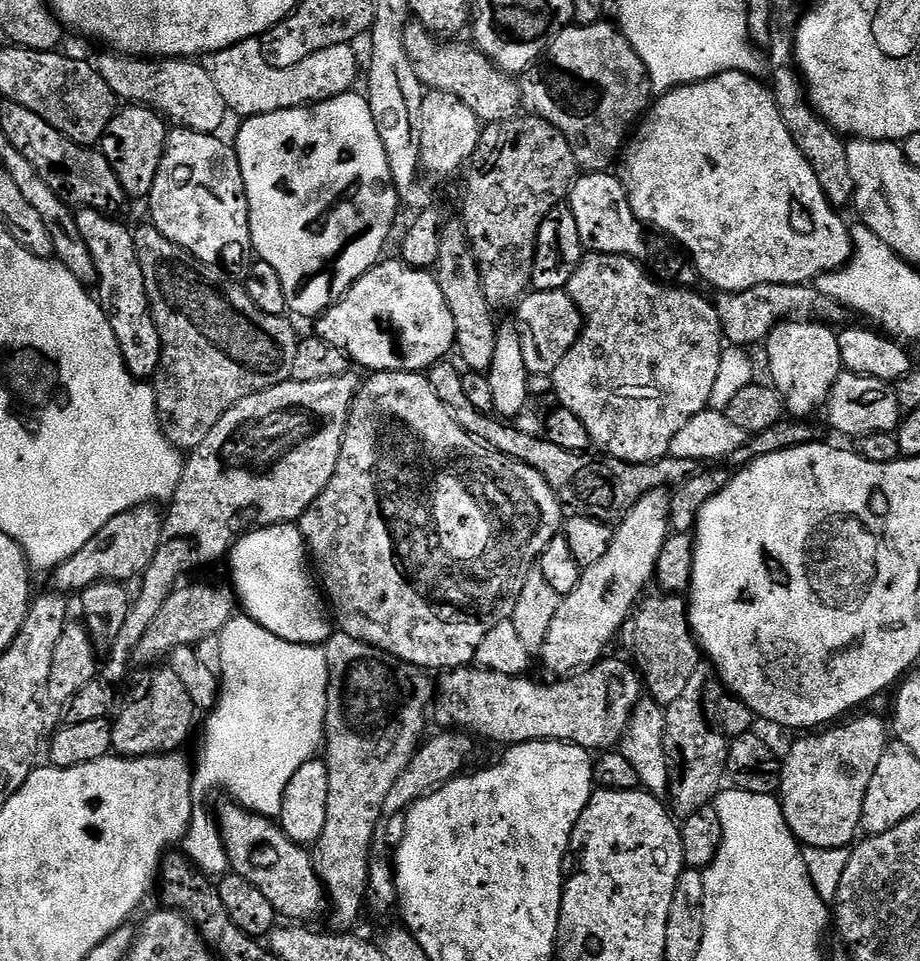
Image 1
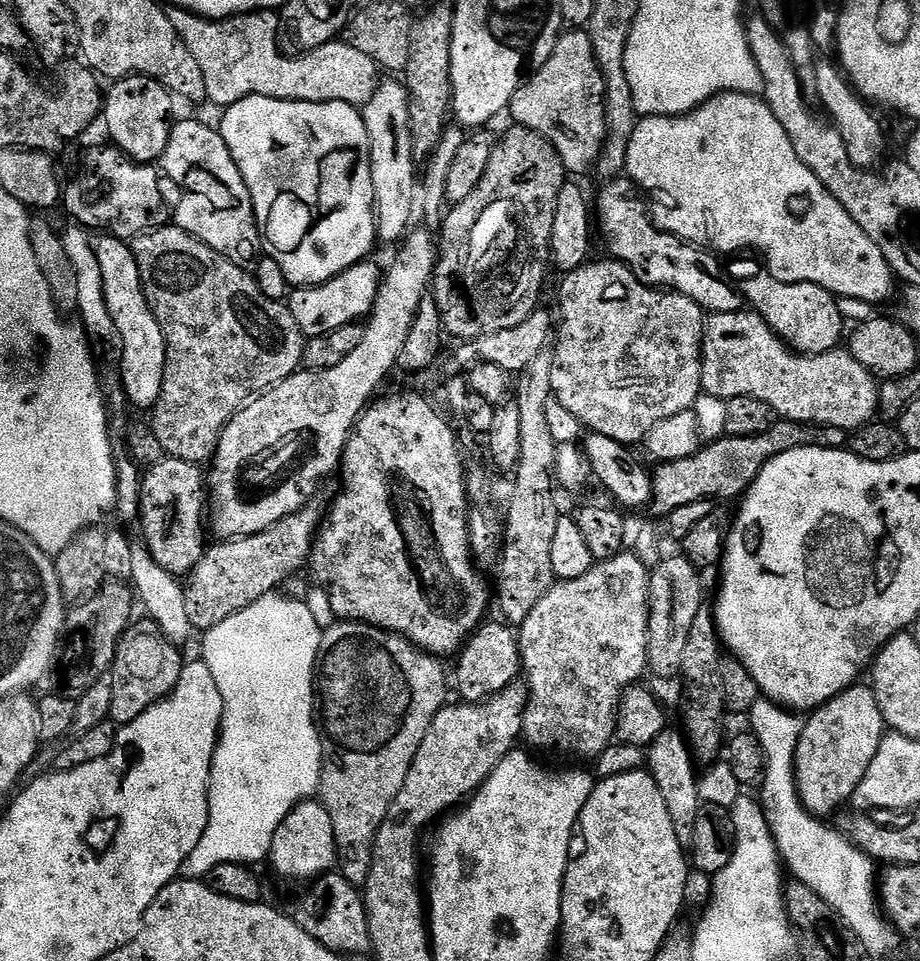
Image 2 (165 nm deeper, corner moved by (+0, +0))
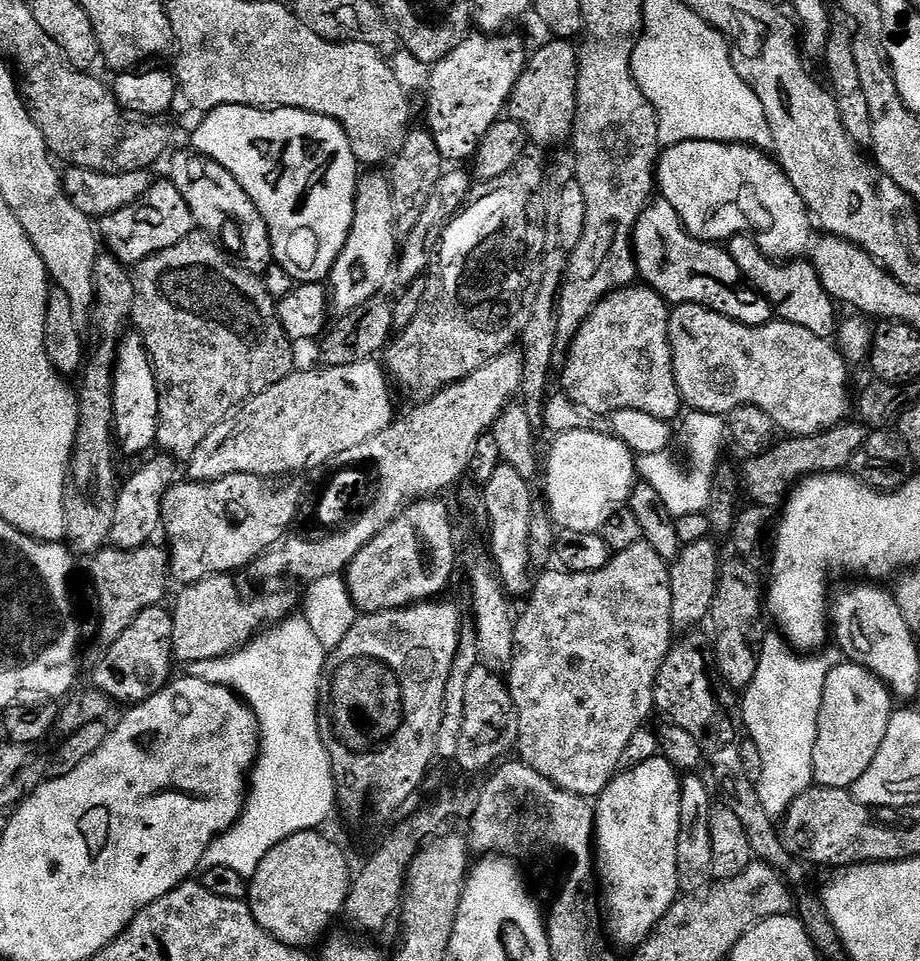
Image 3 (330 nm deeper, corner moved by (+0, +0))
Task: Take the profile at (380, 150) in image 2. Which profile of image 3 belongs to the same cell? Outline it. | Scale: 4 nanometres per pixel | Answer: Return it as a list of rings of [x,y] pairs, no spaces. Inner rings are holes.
[[[372,170],[369,176],[361,175],[356,181],[356,201],[353,208],[353,222],[342,246],[342,254],[334,262],[332,272],[326,281],[330,293],[330,304],[337,313],[352,312],[358,306],[368,303],[387,282],[398,256],[398,237],[394,226],[394,210],[390,206],[390,182],[380,170]]]

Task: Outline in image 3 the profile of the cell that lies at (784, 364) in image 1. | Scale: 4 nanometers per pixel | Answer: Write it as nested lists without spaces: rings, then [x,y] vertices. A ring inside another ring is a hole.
[[[751,236],[732,237],[727,241],[726,250],[734,258],[741,277],[772,307],[775,319],[802,326],[802,330],[810,330],[810,334],[835,337],[838,331],[837,305],[807,263],[769,260],[768,255],[753,242]]]

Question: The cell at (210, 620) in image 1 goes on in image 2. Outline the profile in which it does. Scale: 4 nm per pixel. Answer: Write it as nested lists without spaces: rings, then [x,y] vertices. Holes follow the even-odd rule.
[[[309,506],[257,536],[213,543],[213,548],[211,545],[194,570],[188,573],[184,584],[186,614],[190,616],[192,629],[200,634],[210,631],[226,622],[226,618],[258,602],[258,598],[273,595],[279,589],[276,587],[286,583],[295,572],[303,568],[305,571],[321,527],[322,512],[320,516],[316,506]]]

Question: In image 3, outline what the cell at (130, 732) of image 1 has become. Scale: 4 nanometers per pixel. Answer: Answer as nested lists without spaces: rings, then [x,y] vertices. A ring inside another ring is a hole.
[[[157,606],[142,610],[122,638],[103,649],[100,661],[92,672],[95,691],[106,694],[109,701],[123,706],[135,706],[158,694],[173,679],[172,664],[172,613],[167,607]]]

